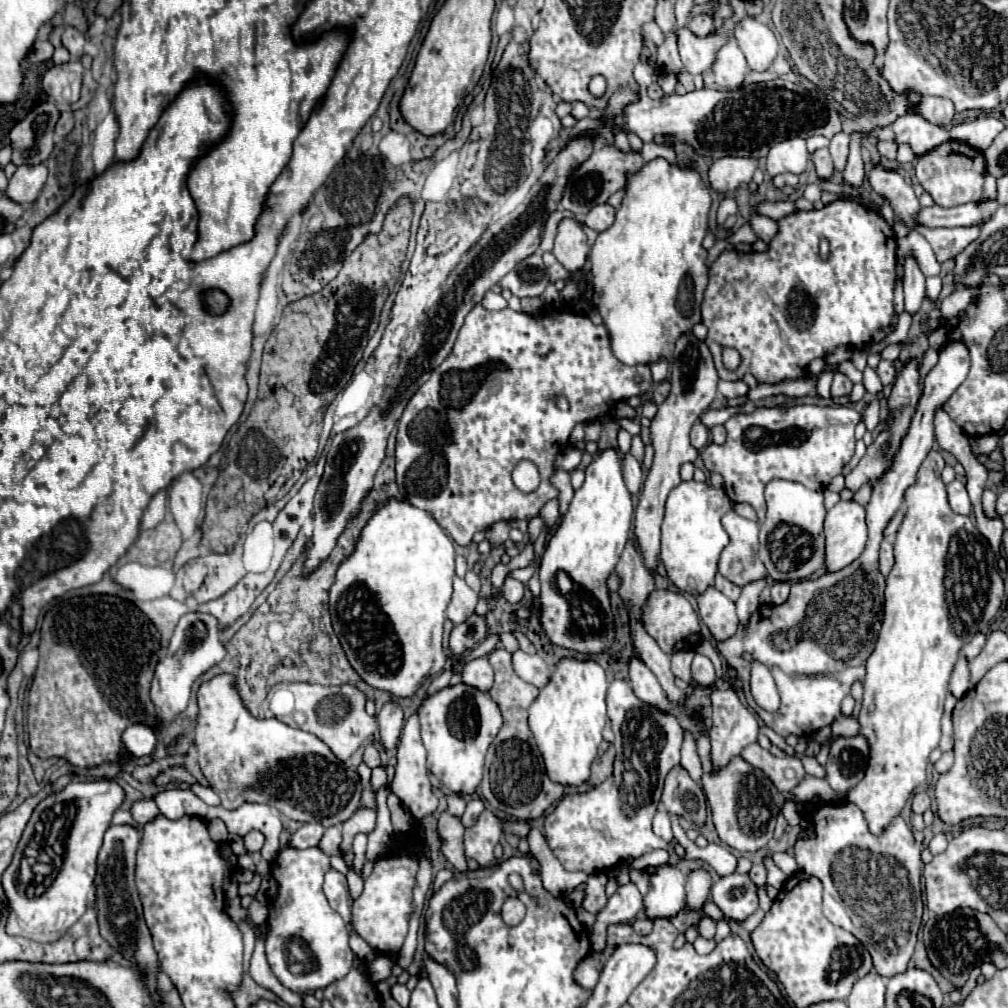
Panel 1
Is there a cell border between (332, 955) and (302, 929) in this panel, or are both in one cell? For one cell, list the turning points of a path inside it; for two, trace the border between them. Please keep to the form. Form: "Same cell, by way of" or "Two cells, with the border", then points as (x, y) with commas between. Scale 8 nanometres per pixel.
Same cell, by way of (322, 936)

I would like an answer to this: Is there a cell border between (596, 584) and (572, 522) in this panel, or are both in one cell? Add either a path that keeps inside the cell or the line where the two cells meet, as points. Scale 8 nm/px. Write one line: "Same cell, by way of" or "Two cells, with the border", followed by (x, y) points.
Same cell, by way of (584, 562)

